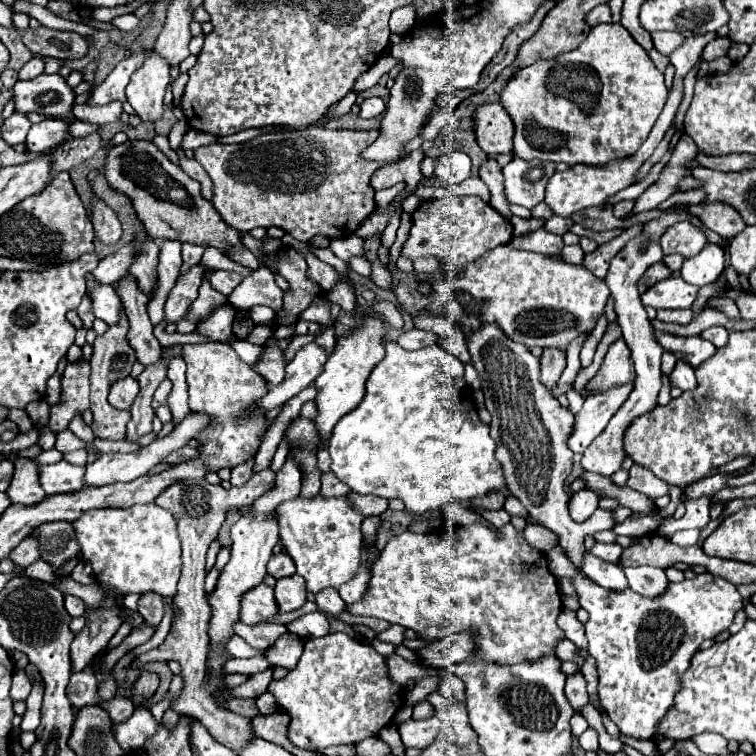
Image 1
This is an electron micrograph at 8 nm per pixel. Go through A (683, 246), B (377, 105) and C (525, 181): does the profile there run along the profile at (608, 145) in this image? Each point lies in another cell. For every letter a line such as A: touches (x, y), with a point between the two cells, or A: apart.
A: apart
B: apart
C: touches (534, 159)

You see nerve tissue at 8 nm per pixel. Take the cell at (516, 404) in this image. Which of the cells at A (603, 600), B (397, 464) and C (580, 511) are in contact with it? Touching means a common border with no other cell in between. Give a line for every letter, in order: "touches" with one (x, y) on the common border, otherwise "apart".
A: touches (569, 557)
B: touches (498, 461)
C: touches (573, 518)

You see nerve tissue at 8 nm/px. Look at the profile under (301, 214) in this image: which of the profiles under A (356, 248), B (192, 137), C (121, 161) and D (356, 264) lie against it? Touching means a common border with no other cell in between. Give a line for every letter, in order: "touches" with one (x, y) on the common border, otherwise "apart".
A: touches (342, 236)
B: touches (205, 145)
C: touches (224, 219)
D: apart

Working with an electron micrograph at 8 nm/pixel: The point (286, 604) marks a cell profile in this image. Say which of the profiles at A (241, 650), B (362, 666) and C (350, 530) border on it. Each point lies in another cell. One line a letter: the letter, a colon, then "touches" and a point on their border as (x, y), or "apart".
A: apart
B: apart
C: touches (304, 581)

